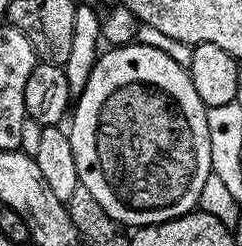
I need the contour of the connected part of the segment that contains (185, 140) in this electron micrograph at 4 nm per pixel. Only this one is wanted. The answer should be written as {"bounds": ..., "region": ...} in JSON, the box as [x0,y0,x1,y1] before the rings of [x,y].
{"bounds":[70,44,212,228],"region":[[[132,44],[108,49],[100,53],[89,84],[77,95],[70,122],[79,184],[89,188],[93,200],[97,200],[113,220],[127,228],[156,226],[158,222],[190,214],[198,207],[201,188],[212,174],[209,128],[207,107],[201,96],[197,96],[197,88],[193,88],[188,67],[177,64],[177,60],[157,48]]]}

